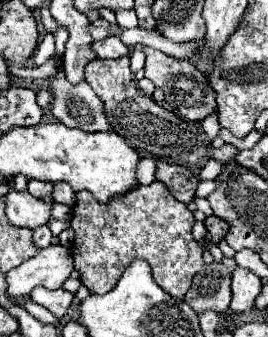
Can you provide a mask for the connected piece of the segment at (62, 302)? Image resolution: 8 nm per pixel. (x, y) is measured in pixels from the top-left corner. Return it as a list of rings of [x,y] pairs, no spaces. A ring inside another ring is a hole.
[[[34,288],[34,292],[30,294],[30,298],[34,302],[38,302],[40,306],[48,308],[56,318],[62,318],[70,306],[70,302],[74,300],[74,294],[70,294],[64,288],[58,290],[48,290],[48,288]]]

